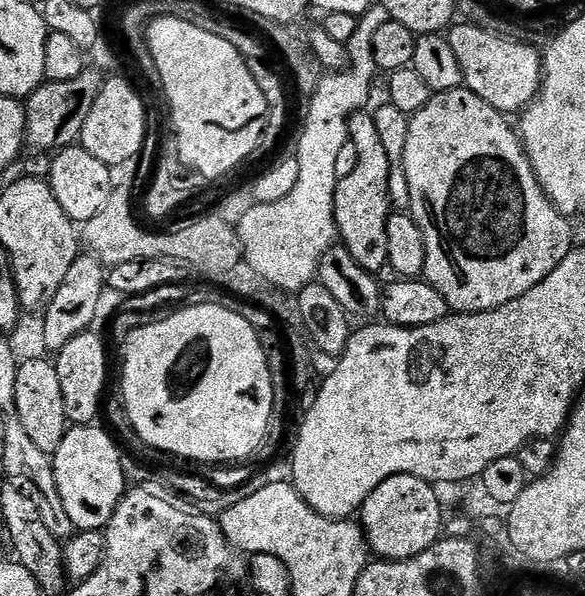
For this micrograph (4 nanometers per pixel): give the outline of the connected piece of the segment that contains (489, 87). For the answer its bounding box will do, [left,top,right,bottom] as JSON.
[446,24,541,116]

